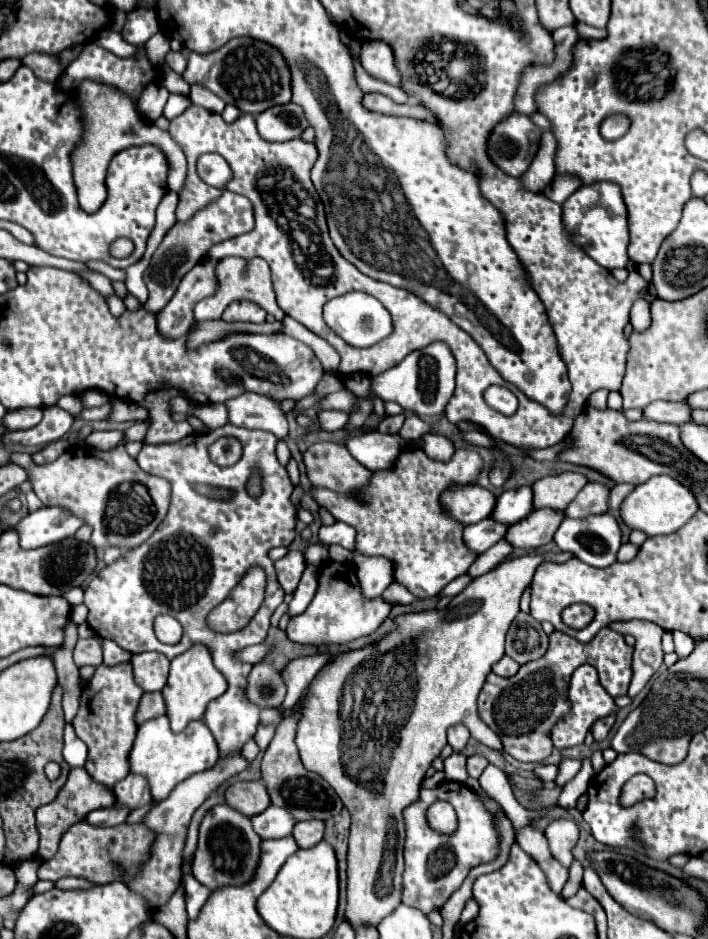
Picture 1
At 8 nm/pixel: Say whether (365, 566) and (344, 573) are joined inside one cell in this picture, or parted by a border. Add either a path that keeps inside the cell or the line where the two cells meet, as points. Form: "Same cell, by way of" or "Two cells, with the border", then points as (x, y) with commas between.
Two cells, with the border (353, 562), (356, 568), (357, 578), (359, 579), (361, 590), (364, 592), (364, 595), (369, 598), (383, 596)

